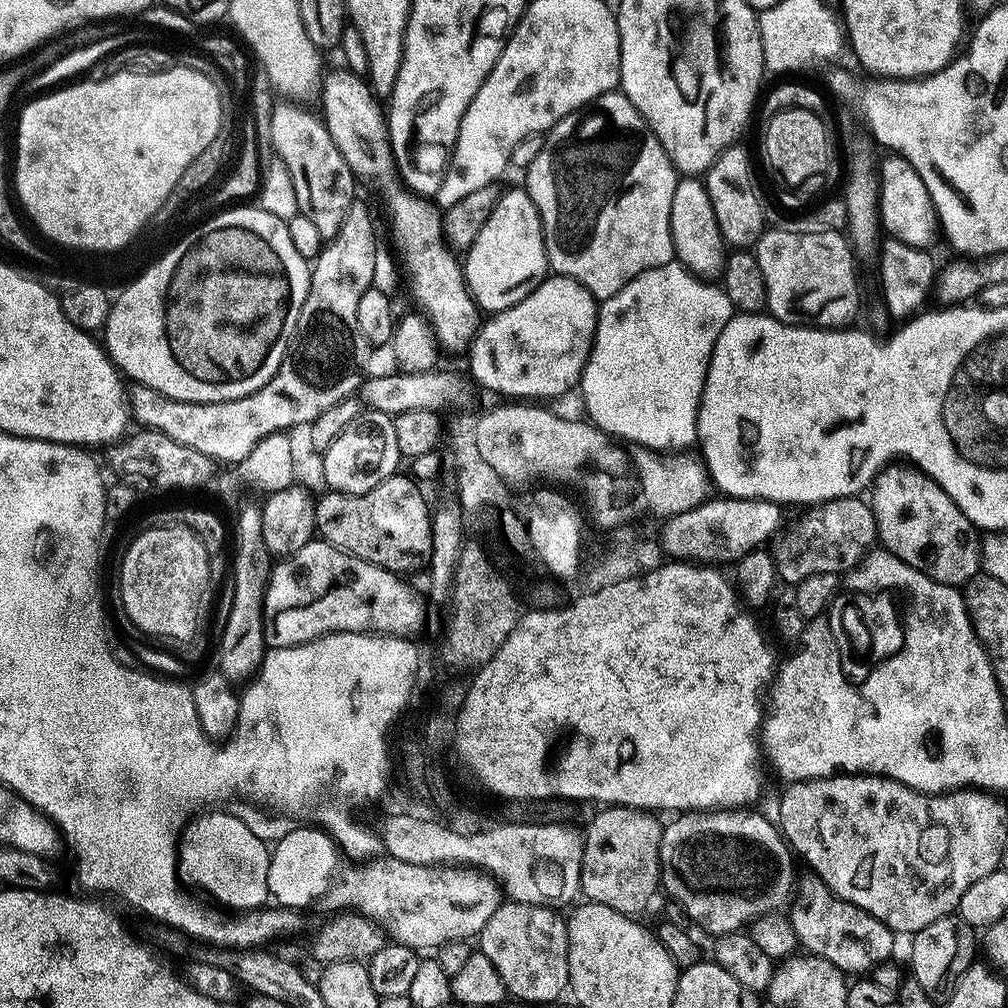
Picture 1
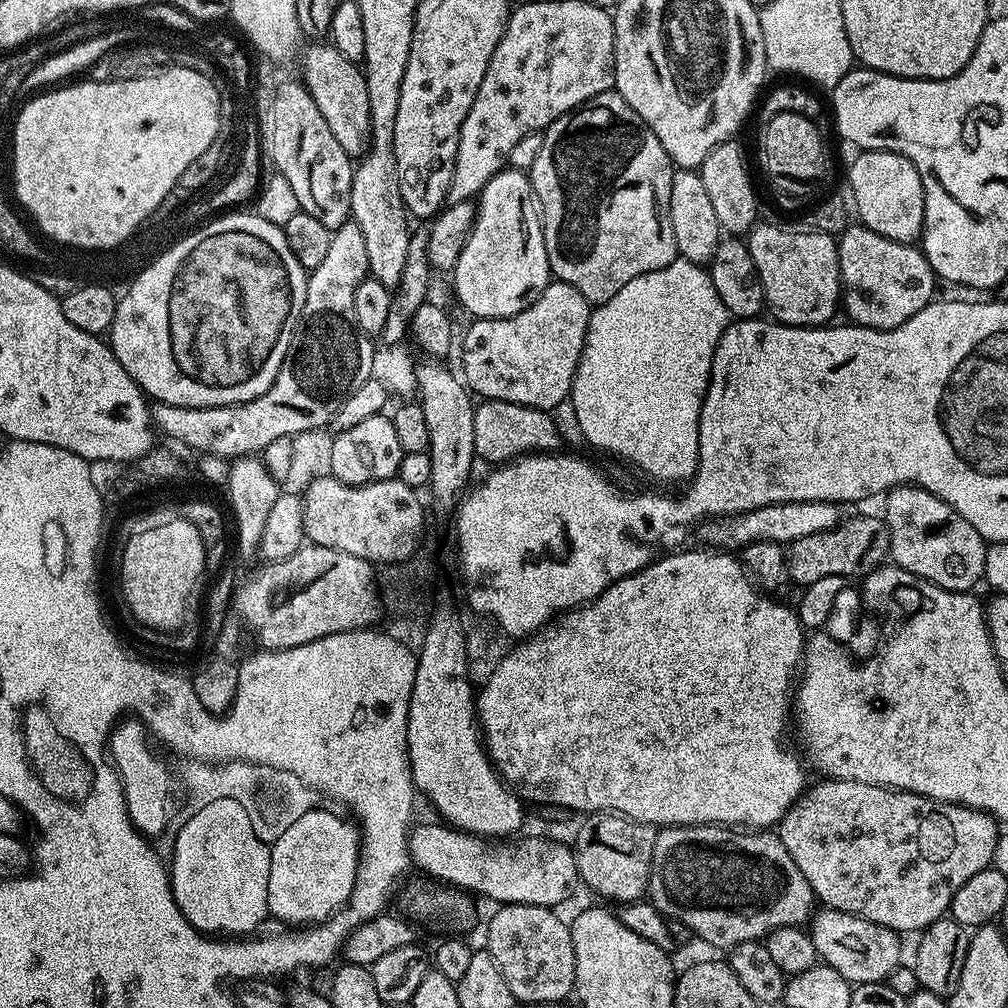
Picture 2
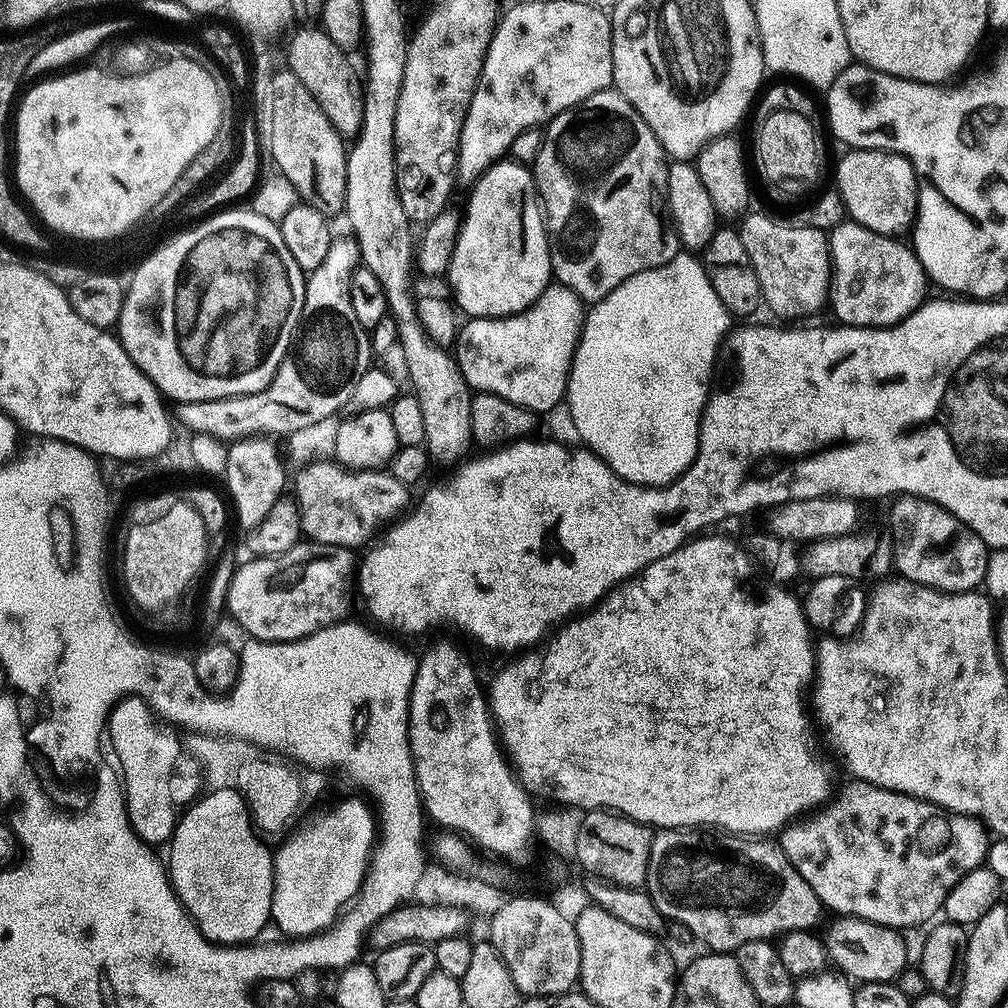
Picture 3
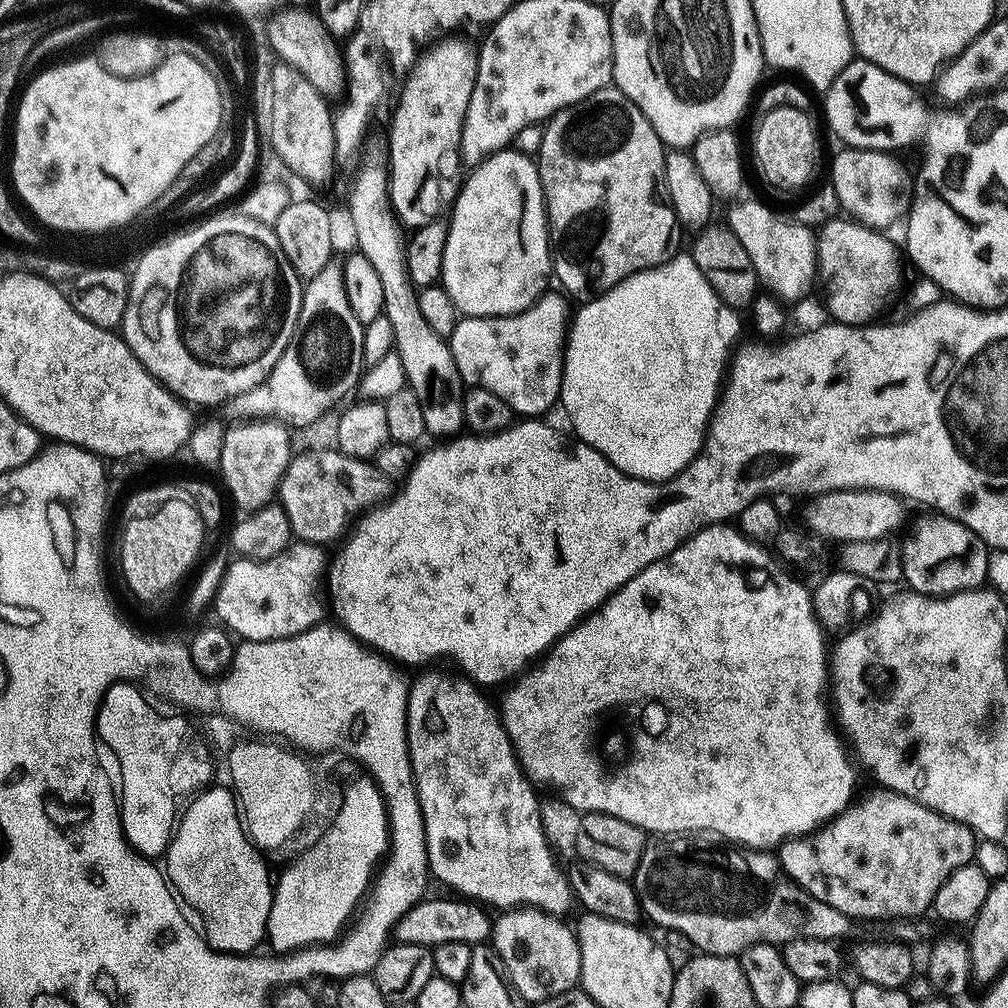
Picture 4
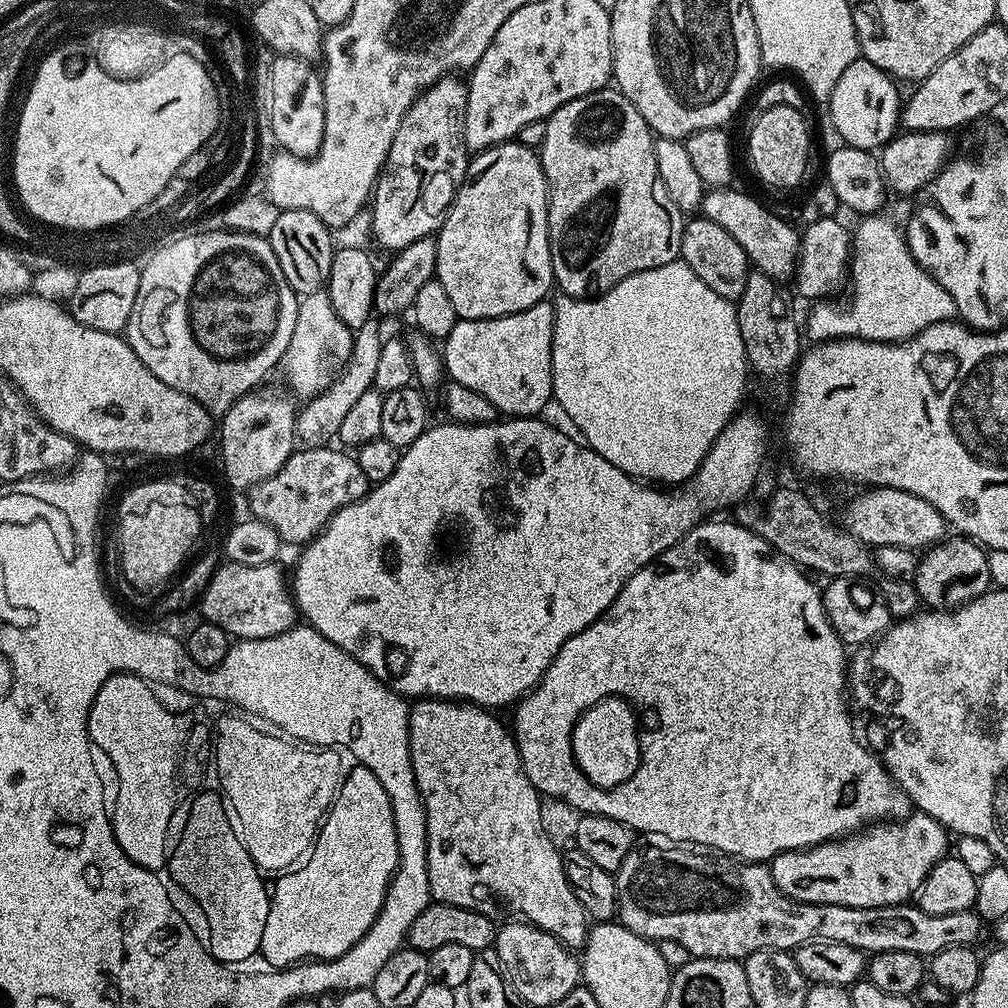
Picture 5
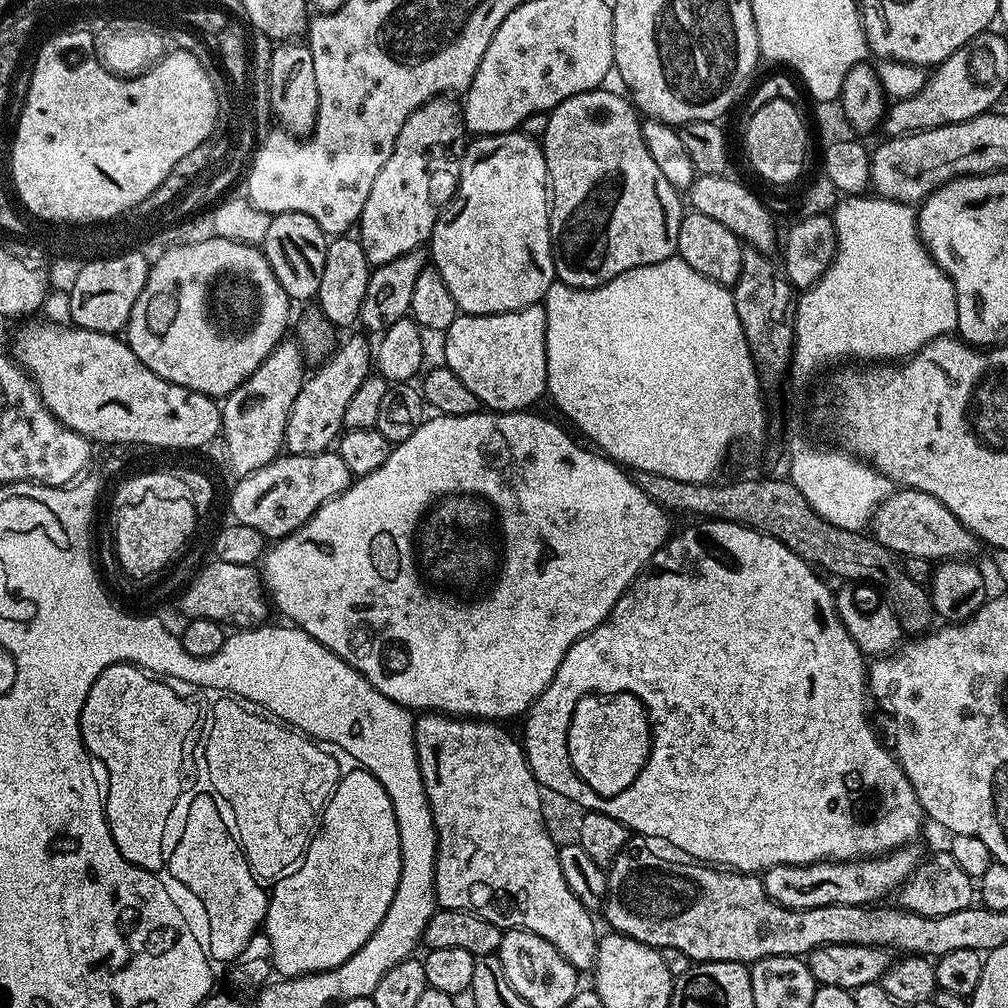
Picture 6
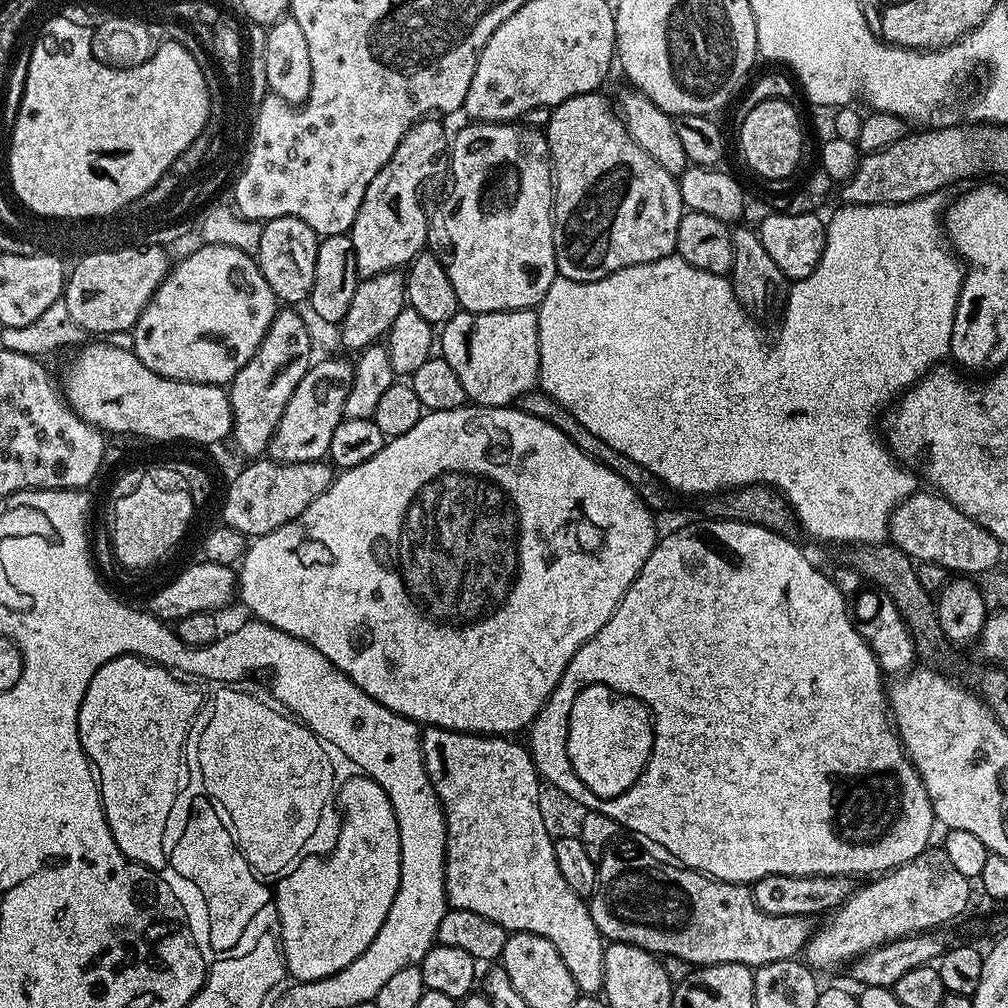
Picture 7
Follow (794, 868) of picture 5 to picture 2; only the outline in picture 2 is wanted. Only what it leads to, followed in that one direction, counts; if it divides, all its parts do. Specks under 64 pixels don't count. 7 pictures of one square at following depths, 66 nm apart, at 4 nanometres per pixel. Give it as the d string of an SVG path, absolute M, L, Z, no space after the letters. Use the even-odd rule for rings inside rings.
M828 778L823 782L825 784L820 784L817 788L809 787L788 809L778 825L778 835L783 851L790 858L794 858L798 870L811 885L815 897L818 900L820 898L822 900L820 902L829 907L840 908L844 912L856 912L870 922L878 922L882 926L894 929L898 934L905 934L904 932L916 934L929 928L935 920L941 919L951 909L954 894L958 894L960 887L970 882L974 874L991 865L992 855L996 849L998 824L987 812L979 808L969 808L966 804L950 804L943 800L931 800L929 796L920 796L917 792L902 792L899 788L885 788L883 784L867 784L857 780L835 778Z

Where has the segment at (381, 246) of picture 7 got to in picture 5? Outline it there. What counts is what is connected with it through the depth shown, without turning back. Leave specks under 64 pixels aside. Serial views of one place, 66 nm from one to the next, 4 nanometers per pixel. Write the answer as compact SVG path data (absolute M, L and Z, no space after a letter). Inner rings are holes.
M449 74L447 76L443 76L438 82L434 82L430 85L425 92L421 92L419 98L410 106L410 110L405 114L402 118L402 122L398 126L398 130L394 134L394 142L390 146L390 150L388 151L388 160L384 163L383 169L380 174L380 179L376 181L376 187L374 189L374 199L370 204L370 212L372 208L372 232L376 235L376 240L381 244L384 248L392 248L391 250L399 250L405 248L406 246L410 246L410 242L418 242L418 238L426 238L427 236L431 236L433 234L439 233L440 225L444 222L444 217L449 208L452 206L452 200L456 196L457 187L464 181L464 176L468 172L468 162L470 159L470 153L468 151L468 147L466 146L466 142L464 141L464 123L466 122L466 102L468 101L468 86L467 83L463 79L461 79L459 75Z

